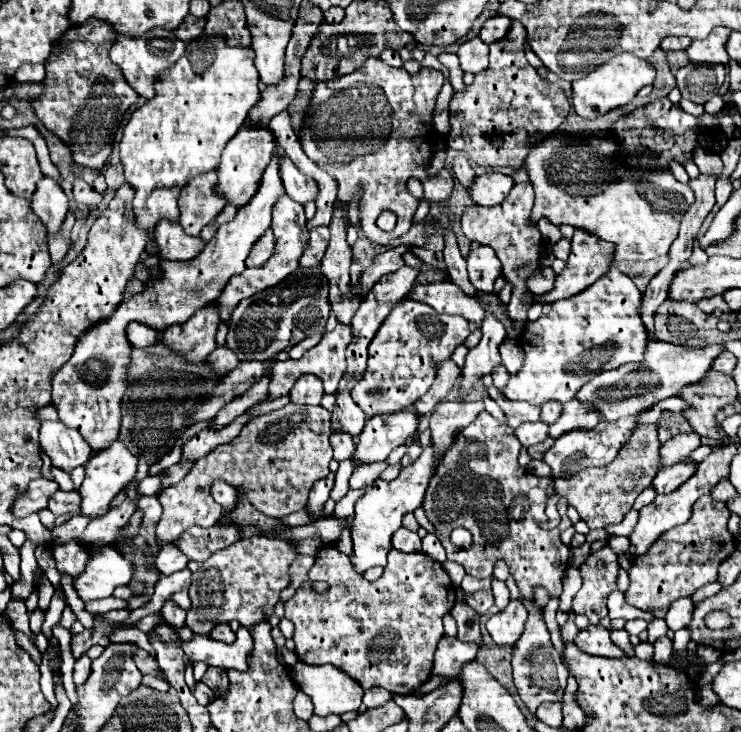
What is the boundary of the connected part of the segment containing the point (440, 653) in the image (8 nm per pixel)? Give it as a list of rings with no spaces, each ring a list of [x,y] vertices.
[[[444,636],[442,642],[438,642],[438,650],[434,656],[434,668],[432,674],[438,676],[458,676],[462,670],[462,664],[476,658],[478,644],[470,642],[458,642],[456,638]]]

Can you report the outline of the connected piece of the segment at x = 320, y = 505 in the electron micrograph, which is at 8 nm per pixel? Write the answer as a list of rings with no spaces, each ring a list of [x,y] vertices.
[[[328,474],[326,478],[318,480],[314,484],[314,488],[310,490],[310,496],[308,496],[308,502],[306,502],[306,512],[308,512],[312,522],[324,518],[324,504],[328,500],[332,486],[334,486],[334,474]]]

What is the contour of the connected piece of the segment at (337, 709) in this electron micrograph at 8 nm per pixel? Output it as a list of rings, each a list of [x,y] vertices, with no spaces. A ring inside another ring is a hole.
[[[296,662],[292,676],[298,688],[310,696],[316,716],[356,712],[362,704],[362,686],[332,664],[310,666]]]

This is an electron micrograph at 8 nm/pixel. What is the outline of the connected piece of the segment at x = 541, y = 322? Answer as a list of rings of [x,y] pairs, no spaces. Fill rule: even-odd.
[[[612,266],[609,272],[606,272],[590,288],[582,290],[580,294],[564,300],[556,300],[552,304],[550,314],[540,316],[536,322],[526,324],[526,330],[520,338],[522,350],[524,350],[522,368],[506,382],[506,386],[502,388],[502,394],[510,400],[524,400],[538,406],[548,400],[568,402],[574,398],[578,388],[588,380],[588,374],[598,374],[602,370],[612,370],[628,362],[642,360],[648,344],[648,334],[638,314],[640,302],[642,302],[640,290],[616,266]]]

